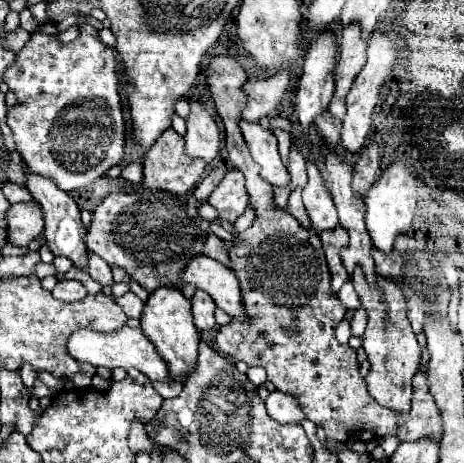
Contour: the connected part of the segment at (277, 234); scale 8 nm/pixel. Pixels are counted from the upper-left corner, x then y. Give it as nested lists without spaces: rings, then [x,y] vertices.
[[[218,56],[214,58],[208,66],[208,84],[216,102],[216,110],[224,122],[226,128],[226,150],[230,164],[236,166],[244,178],[246,178],[246,190],[250,194],[250,204],[256,208],[256,220],[254,224],[238,234],[234,248],[230,250],[230,270],[236,274],[240,280],[242,288],[242,298],[244,298],[244,310],[248,310],[248,322],[236,322],[236,318],[230,320],[230,324],[224,324],[218,328],[216,334],[216,344],[218,350],[228,356],[232,362],[244,360],[248,366],[262,366],[268,372],[268,380],[272,384],[288,394],[298,396],[302,410],[306,412],[306,418],[312,420],[316,426],[322,426],[326,432],[326,438],[332,442],[370,442],[378,440],[384,436],[396,436],[400,440],[418,440],[424,436],[434,436],[440,440],[442,436],[442,420],[438,414],[438,408],[434,404],[434,398],[428,390],[426,376],[424,372],[416,374],[412,380],[411,410],[408,414],[398,414],[388,408],[382,408],[368,392],[366,392],[366,382],[358,372],[358,360],[356,360],[356,350],[350,346],[338,344],[334,330],[346,316],[346,308],[342,312],[342,304],[336,298],[336,294],[330,292],[330,272],[328,264],[324,258],[324,250],[320,244],[320,238],[302,228],[294,216],[290,216],[286,210],[280,210],[274,204],[273,187],[260,178],[260,166],[252,162],[252,156],[248,154],[248,146],[244,146],[244,138],[240,134],[240,116],[246,106],[246,94],[242,90],[244,82],[248,80],[244,68],[230,56]]]

